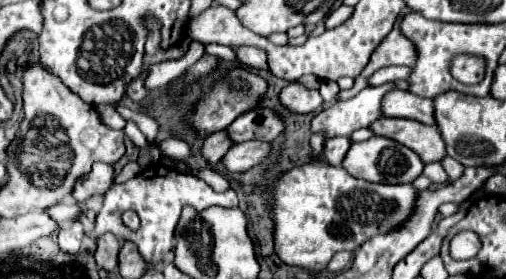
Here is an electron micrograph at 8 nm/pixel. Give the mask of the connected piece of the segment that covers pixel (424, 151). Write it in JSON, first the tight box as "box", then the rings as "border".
{"box":[370,118,446,162],"border":[[[380,118],[370,124],[370,130],[414,150],[422,162],[436,162],[446,156],[444,140],[436,126],[426,126],[406,118]]]}

